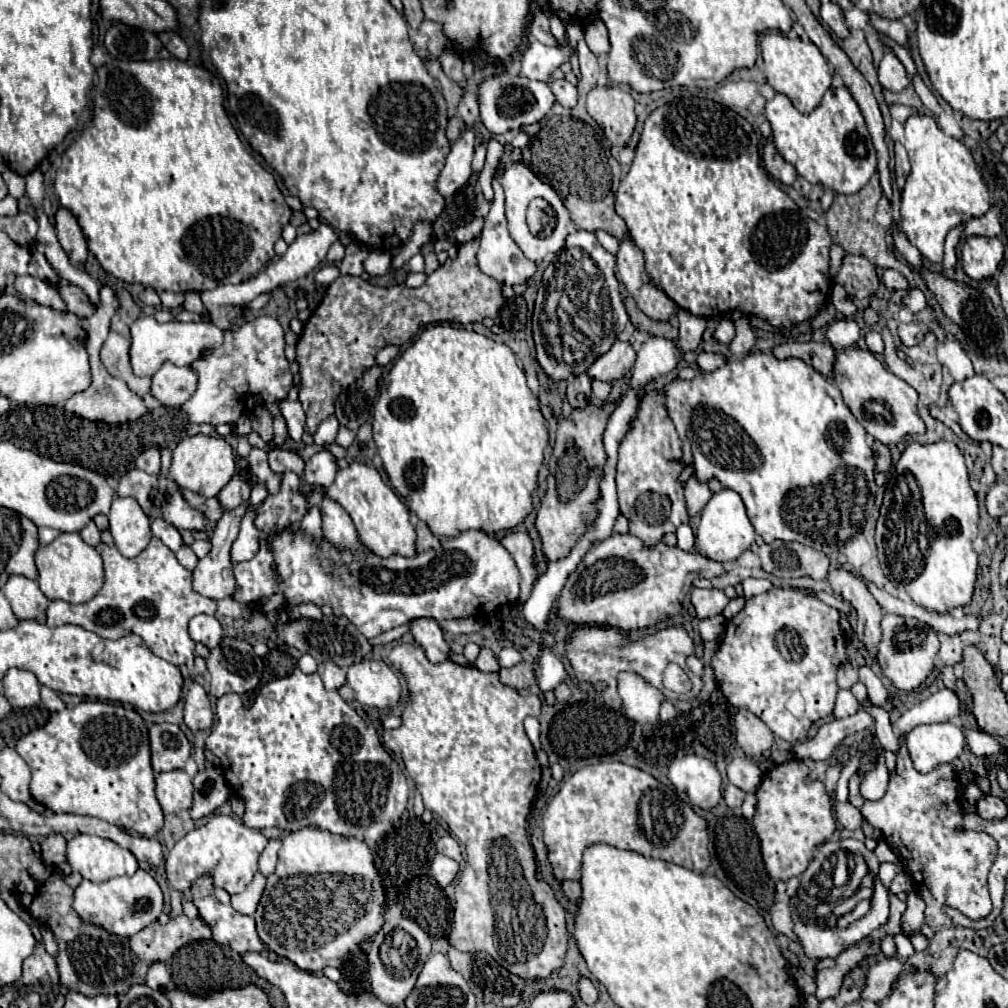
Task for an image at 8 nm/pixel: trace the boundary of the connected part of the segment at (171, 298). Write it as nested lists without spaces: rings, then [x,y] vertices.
[[[164,292],[162,294],[162,306],[164,308],[170,308],[170,310],[180,308],[182,302],[184,302],[184,296],[182,294],[172,294],[172,292]]]

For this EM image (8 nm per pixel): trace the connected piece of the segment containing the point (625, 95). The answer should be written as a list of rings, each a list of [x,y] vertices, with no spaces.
[[[620,86],[594,88],[588,94],[586,108],[612,146],[628,146],[636,126],[634,100],[628,90]]]

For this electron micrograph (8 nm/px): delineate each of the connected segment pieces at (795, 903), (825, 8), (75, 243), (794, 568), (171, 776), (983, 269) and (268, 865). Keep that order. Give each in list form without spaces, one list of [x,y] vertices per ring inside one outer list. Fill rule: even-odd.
[[[874,876],[874,896],[872,896],[872,908],[868,910],[868,914],[856,922],[852,922],[848,928],[822,928],[814,922],[806,922],[804,918],[804,906],[802,900],[800,900],[800,890],[796,892],[796,896],[790,898],[790,906],[792,906],[792,920],[794,920],[794,934],[796,934],[796,940],[800,942],[800,946],[804,948],[804,954],[810,958],[810,960],[822,960],[822,958],[838,958],[838,954],[846,948],[846,946],[852,946],[852,944],[858,944],[862,938],[870,936],[876,928],[884,926],[886,920],[888,920],[888,904],[890,904],[890,894],[888,894],[888,888],[880,882],[878,876]]]
[[[828,2],[821,4],[820,16],[822,23],[830,26],[830,30],[836,32],[840,38],[848,36],[848,28],[844,26],[844,20],[842,20],[842,8],[837,3]]]
[[[58,206],[58,212],[56,212],[56,232],[64,252],[70,256],[70,262],[76,266],[82,266],[88,256],[86,238],[74,214],[64,206]]]
[[[770,542],[758,544],[756,556],[760,558],[762,570],[778,578],[798,578],[810,576],[814,580],[824,580],[830,568],[830,558],[810,546],[798,542]]]
[[[184,770],[160,772],[156,776],[156,798],[162,806],[164,816],[176,814],[182,820],[190,818],[193,793],[192,780]],[[183,810],[186,810],[186,813]]]
[[[968,236],[962,242],[962,268],[972,280],[992,278],[1004,260],[1004,242],[1000,238]]]
[[[270,840],[268,846],[264,848],[264,852],[260,854],[260,860],[258,860],[258,870],[268,878],[274,868],[276,868],[276,862],[278,862],[278,850],[280,850],[280,840]]]

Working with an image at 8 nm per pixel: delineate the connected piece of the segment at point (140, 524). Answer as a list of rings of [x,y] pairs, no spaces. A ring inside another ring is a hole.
[[[116,498],[108,514],[110,534],[126,558],[136,558],[152,540],[150,518],[134,498]]]

